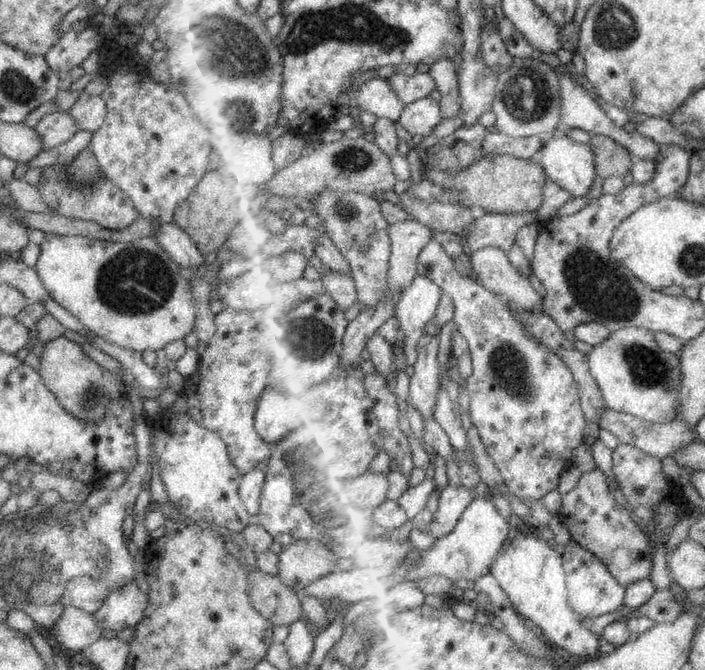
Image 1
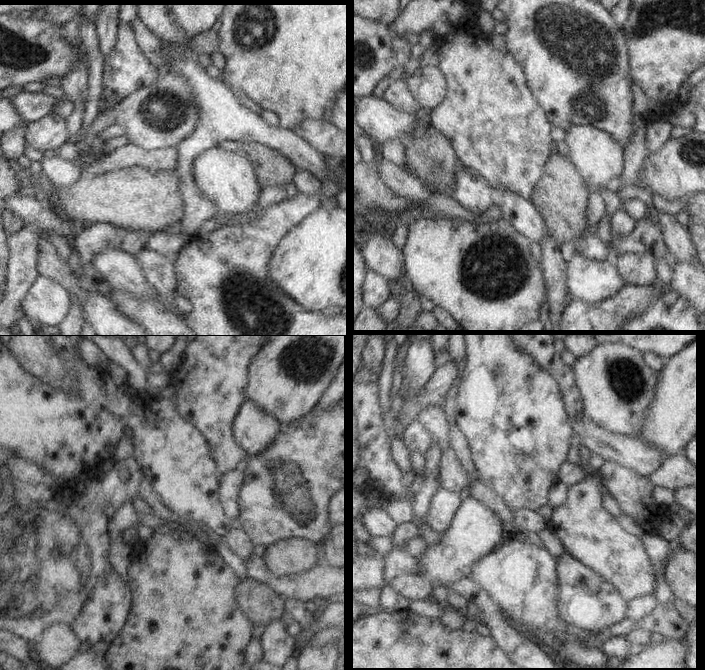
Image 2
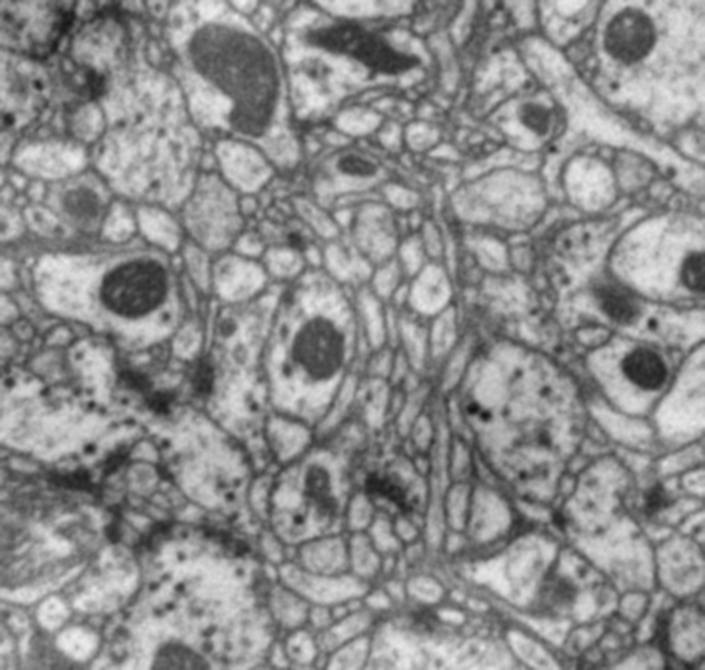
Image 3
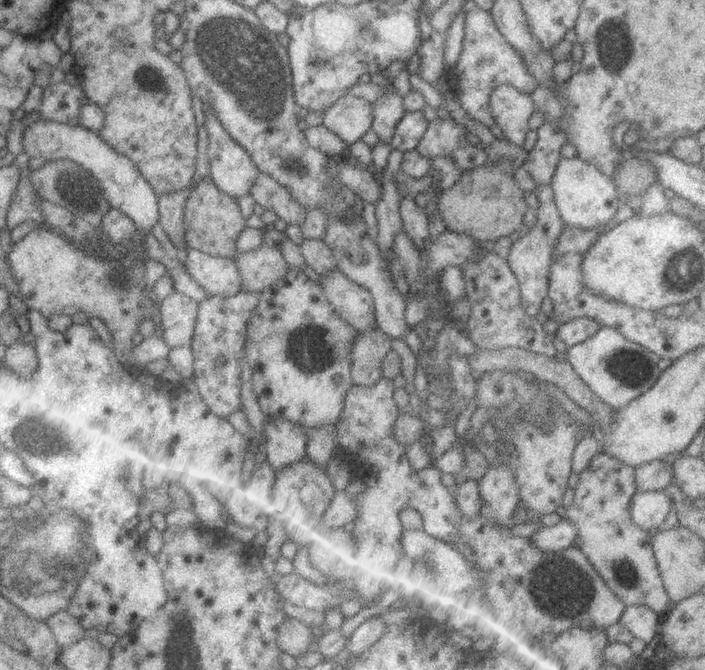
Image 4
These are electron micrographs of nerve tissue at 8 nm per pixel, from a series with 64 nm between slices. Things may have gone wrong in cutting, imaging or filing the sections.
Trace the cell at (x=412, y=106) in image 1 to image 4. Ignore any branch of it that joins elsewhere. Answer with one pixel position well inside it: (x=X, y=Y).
(x=410, y=131)

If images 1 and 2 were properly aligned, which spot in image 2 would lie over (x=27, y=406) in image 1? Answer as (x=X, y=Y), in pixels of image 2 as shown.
(x=9, y=388)

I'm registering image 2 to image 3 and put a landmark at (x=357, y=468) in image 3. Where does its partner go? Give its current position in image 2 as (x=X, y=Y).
(x=338, y=471)

